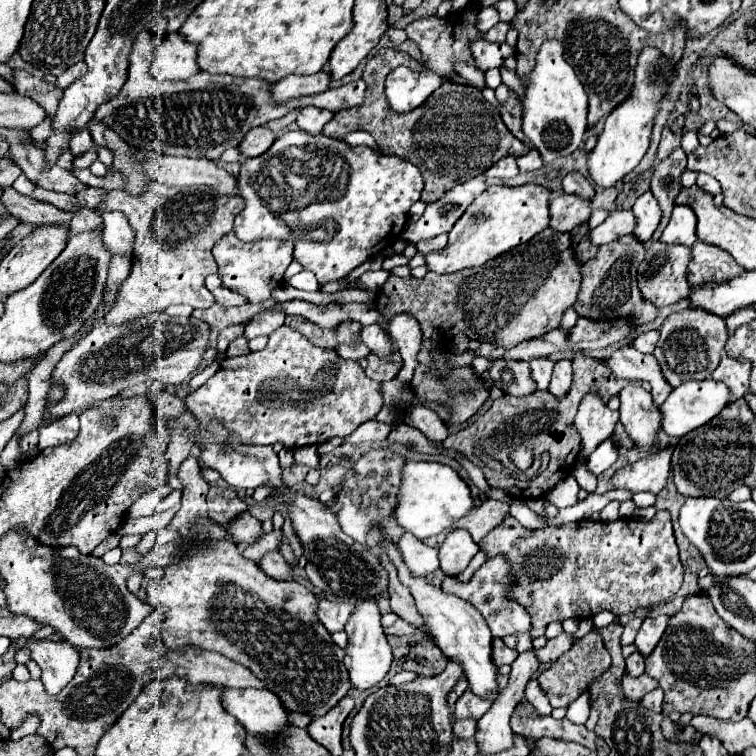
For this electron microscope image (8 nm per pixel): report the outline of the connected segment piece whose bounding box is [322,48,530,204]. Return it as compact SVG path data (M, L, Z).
M394 48L378 50L376 56L370 58L364 66L364 102L356 108L336 112L334 118L324 126L322 134L330 138L342 138L344 134L356 130L370 132L382 154L394 154L418 166L424 178L424 190L420 196L424 204L432 204L456 184L484 174L500 158L518 158L530 150L526 144L522 144L516 136L510 134L510 130L500 118L498 108L490 106L478 88L456 84L452 80L444 80L442 86L436 92L432 92L432 96L418 110L406 114L394 112L384 94L384 80L398 66L406 66L414 72L424 70L422 64L410 58L406 52Z

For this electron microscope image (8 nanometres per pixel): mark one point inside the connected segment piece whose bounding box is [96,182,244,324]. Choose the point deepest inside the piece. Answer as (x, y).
(175, 228)

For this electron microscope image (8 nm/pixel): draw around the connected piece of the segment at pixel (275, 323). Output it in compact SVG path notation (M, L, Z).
M270 308L270 310L264 310L260 312L248 326L246 326L246 332L244 336L250 340L250 338L256 338L256 336L268 336L270 332L274 332L276 328L280 328L284 324L284 318L286 314L280 310L280 308Z

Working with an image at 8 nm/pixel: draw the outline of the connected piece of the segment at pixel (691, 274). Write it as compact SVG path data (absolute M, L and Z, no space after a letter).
M700 240L690 246L690 252L692 256L686 278L692 286L702 284L704 280L730 280L732 276L744 272L732 256L726 256L726 252L720 252L720 248L712 248L710 244L700 244Z

